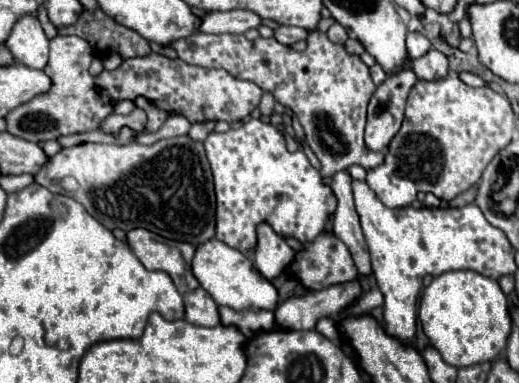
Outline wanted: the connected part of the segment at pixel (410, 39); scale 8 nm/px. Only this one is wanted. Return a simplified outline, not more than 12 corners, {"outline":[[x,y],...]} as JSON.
{"outline":[[421,32],[407,34],[411,60],[423,56],[431,42]]}

